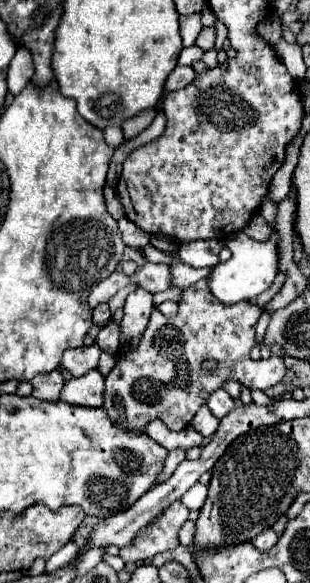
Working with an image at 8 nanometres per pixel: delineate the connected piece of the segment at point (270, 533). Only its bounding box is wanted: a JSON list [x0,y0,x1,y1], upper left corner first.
[254,528,278,552]

